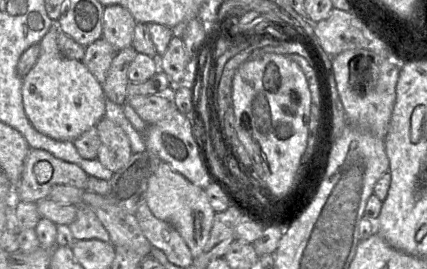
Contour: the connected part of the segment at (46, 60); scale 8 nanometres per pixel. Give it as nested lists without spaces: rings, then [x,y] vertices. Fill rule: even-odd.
[[[54,24],[40,41],[39,57],[23,78],[22,103],[28,120],[38,132],[55,140],[73,142],[104,118],[106,97],[102,84],[82,61],[62,55],[57,44],[59,32]]]

